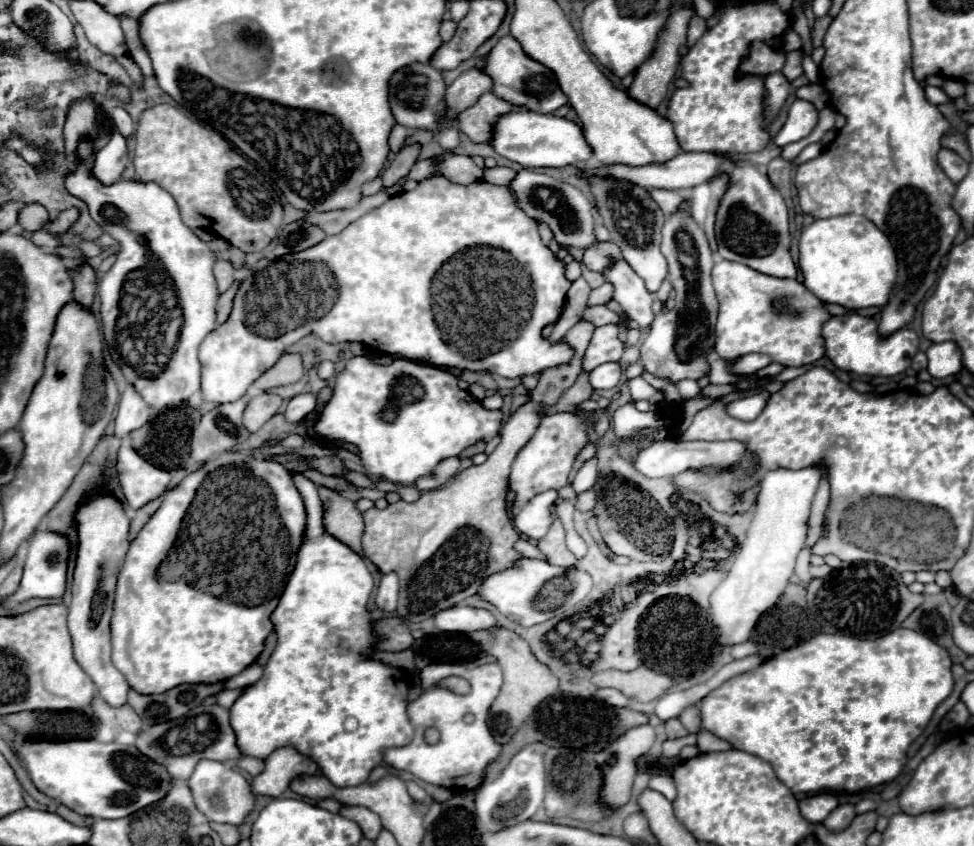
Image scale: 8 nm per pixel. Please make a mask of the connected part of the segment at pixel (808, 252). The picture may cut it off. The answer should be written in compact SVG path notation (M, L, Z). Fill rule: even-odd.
M843 214L833 218L815 220L811 226L807 226L799 240L799 270L803 272L803 284L823 302L841 304L851 310L869 308L869 306L885 306L891 294L891 288L897 278L897 260L895 252L889 244L889 238L873 222L869 222L865 216L857 214Z

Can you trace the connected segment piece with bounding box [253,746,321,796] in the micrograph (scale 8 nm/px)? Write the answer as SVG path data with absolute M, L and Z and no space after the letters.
M293 746L277 748L265 758L265 770L255 776L253 792L281 796L289 782L299 774L321 774L321 768L311 758L297 752Z

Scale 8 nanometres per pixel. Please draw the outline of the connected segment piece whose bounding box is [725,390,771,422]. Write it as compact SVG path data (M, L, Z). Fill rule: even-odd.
M761 390L761 392L757 392L757 394L731 400L731 402L725 406L725 410L727 410L727 414L731 414L731 416L737 418L737 420L751 422L751 420L755 420L755 418L763 412L763 408L767 406L769 396L771 396L771 394L769 394L767 390Z

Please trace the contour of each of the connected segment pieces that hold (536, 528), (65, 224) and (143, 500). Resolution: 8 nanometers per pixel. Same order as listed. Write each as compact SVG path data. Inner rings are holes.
M545 490L533 496L515 516L515 528L533 540L543 538L553 522L549 506L555 504L555 498L557 498L555 490Z
M69 208L69 210L63 210L53 222L49 222L49 226L47 226L47 232L49 234L53 234L55 238L57 236L61 236L61 234L65 234L75 222L79 220L79 208Z
M123 440L117 452L115 470L117 470L117 480L121 484L121 490L125 494L127 506L133 510L159 498L167 490L167 484L171 482L169 472L159 470L147 460L143 460L127 440Z

